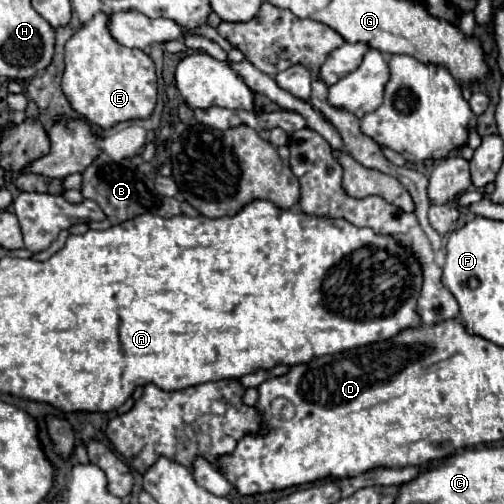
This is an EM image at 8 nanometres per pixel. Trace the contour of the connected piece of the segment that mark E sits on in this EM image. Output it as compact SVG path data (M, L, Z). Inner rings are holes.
M99 11L81 25L65 45L65 73L61 89L71 107L87 121L109 129L121 121L147 119L157 101L155 63L141 49L127 49L109 31L109 13Z

